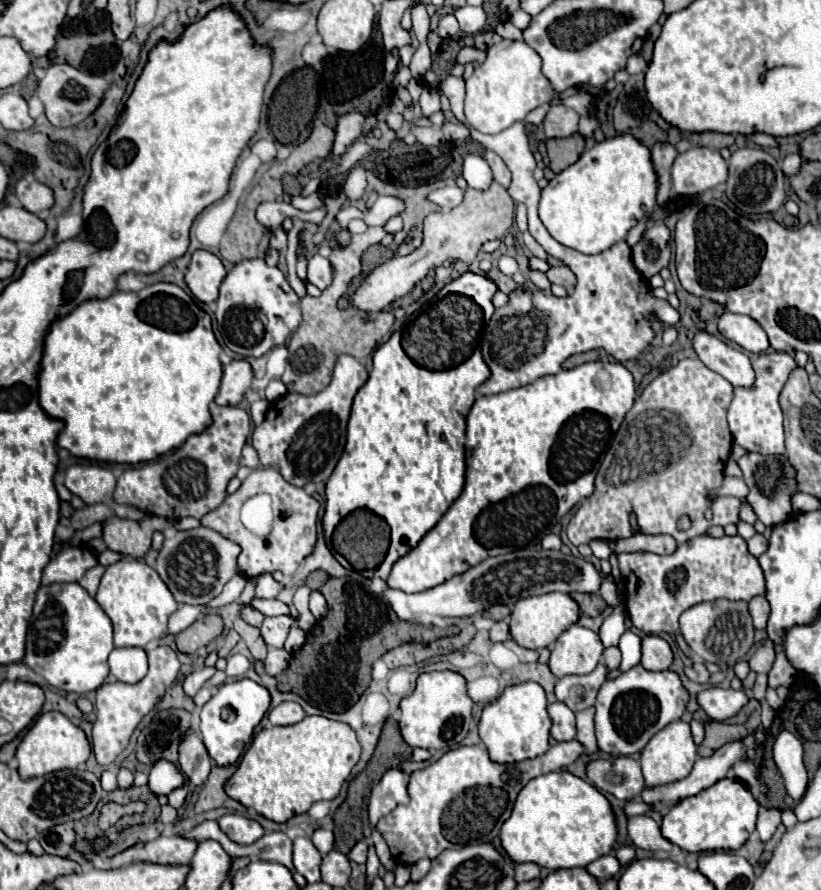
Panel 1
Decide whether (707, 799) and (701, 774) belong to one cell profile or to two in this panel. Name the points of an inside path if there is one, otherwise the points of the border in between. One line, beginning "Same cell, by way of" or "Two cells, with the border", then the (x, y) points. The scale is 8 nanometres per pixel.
Two cells, with the border (680, 801), (688, 798), (688, 796), (694, 796), (694, 794), (709, 788), (712, 784), (716, 784), (718, 780), (730, 776)

